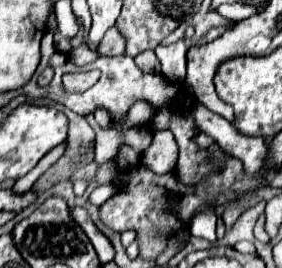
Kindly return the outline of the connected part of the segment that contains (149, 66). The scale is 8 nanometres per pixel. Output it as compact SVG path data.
M148 50L148 52L140 54L140 56L136 56L134 62L136 62L144 72L158 72L158 70L160 70L160 62L156 60L156 56L154 56L152 50Z

